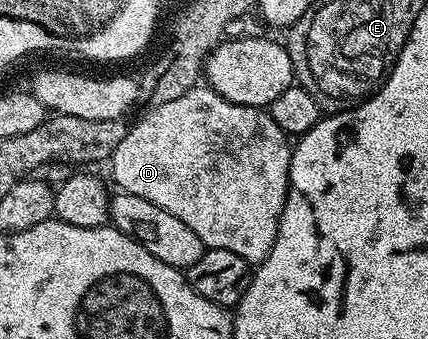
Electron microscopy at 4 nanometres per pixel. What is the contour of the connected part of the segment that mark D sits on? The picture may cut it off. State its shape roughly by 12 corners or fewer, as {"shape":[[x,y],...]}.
{"shape":[[208,86],[148,109],[116,187],[250,266],[293,149]]}

